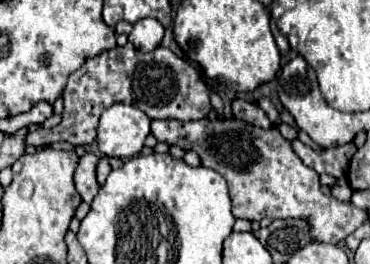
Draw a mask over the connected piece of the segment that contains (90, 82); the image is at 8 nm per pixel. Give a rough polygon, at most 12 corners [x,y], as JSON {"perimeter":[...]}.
{"perimeter":[[130,42],[80,66],[62,122],[26,146],[90,144],[102,112],[202,120],[210,92],[164,46]]}

